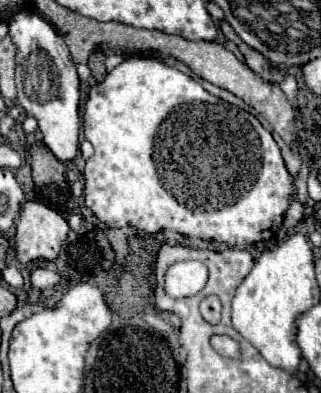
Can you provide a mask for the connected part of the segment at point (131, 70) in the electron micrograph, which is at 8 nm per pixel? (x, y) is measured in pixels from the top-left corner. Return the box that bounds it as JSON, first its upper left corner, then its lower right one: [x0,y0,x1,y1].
[83,58,295,248]

